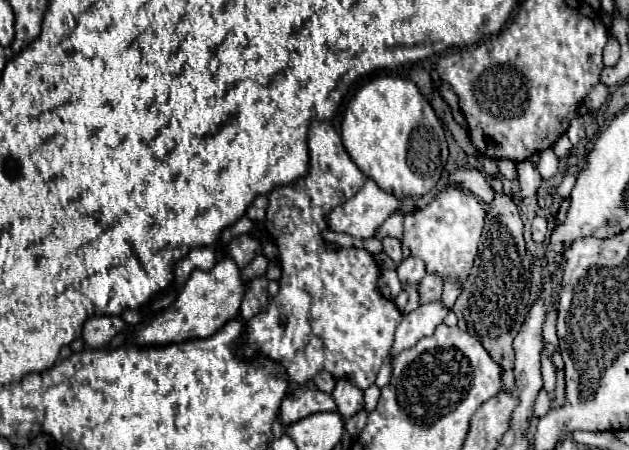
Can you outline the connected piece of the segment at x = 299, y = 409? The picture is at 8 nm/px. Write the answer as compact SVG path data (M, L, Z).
M301 386L299 390L291 392L283 402L279 410L279 420L287 428L289 424L295 424L297 420L303 420L315 412L331 412L335 410L335 400L331 394L325 394L321 390L313 390L309 386Z

